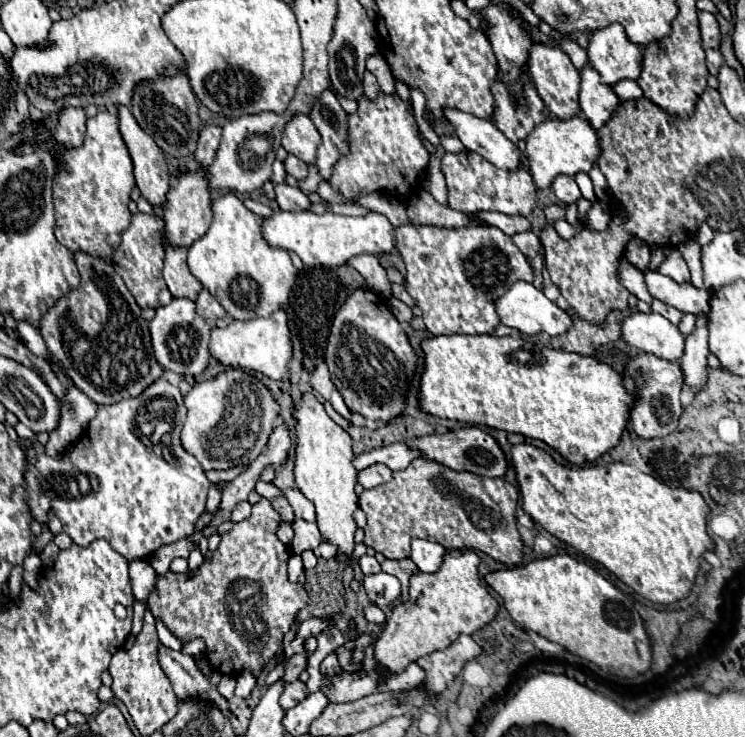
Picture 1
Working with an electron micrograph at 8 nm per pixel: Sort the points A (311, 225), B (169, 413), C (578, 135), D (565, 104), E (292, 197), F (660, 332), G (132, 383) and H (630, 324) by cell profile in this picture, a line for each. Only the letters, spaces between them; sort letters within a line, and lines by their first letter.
A
B
C
D
E
F H
G

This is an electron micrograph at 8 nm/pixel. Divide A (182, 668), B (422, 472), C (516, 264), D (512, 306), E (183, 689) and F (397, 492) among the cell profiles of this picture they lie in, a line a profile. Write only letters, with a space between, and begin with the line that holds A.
A E
B F
C
D

